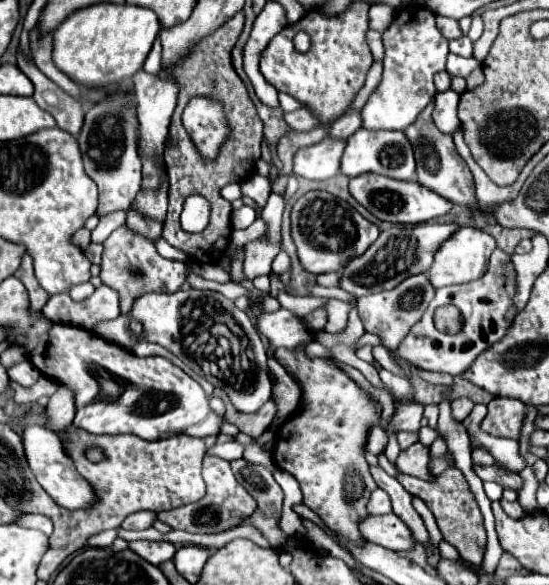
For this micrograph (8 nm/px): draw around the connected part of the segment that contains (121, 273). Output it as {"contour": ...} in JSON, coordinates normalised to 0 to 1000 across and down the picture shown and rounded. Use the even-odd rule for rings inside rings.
{"contour":[[[230,388],[211,391],[193,412],[189,412],[189,432],[186,432],[186,467],[182,477],[189,487],[208,491],[219,504],[219,532],[230,538],[230,532],[237,532],[237,525],[244,521],[244,511],[251,511],[251,504],[273,501],[273,497],[295,497],[295,501],[317,501],[328,494],[332,484],[339,484],[346,467],[361,467],[372,477],[386,477],[397,484],[415,484],[419,470],[401,460],[397,453],[372,453],[372,450],[350,450],[350,456],[342,456],[339,450],[328,446],[310,446],[288,436],[284,422],[270,412],[259,409],[251,402],[244,402],[240,395],[233,395]]]}

